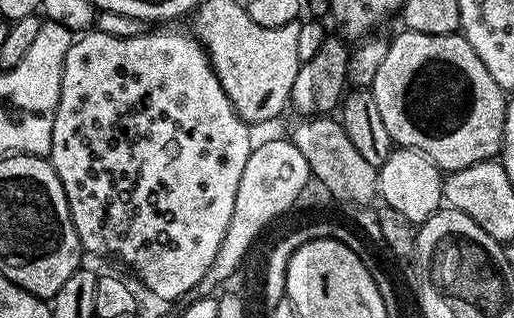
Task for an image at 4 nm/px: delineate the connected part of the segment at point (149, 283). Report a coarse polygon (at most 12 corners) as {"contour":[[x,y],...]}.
{"contour":[[81,33],[50,155],[164,302],[254,145],[191,33]]}

